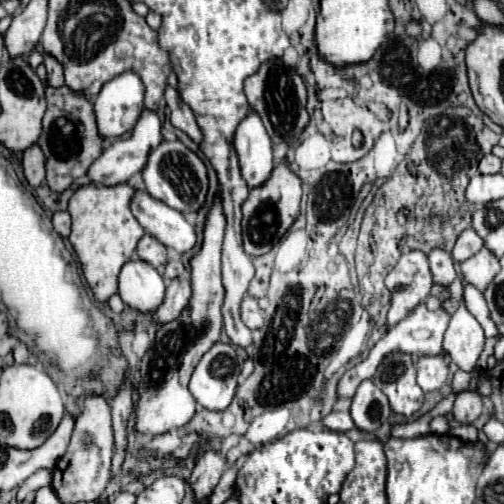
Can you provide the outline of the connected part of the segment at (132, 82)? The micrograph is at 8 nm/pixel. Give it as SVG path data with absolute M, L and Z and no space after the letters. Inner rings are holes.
M120 74L102 86L94 98L94 114L100 138L118 138L120 134L132 132L138 114L144 104L142 82L136 74Z

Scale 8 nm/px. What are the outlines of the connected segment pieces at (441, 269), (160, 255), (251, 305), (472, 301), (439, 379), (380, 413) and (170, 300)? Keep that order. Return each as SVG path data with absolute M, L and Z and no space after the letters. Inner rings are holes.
M434 248L428 254L428 260L430 260L430 270L432 270L432 276L434 276L434 282L444 284L444 286L452 284L452 280L456 278L452 254L444 248Z
M144 234L136 246L136 254L140 260L152 264L154 268L158 266L164 266L166 260L168 260L168 250L164 244L160 244L154 236L150 234Z
M246 296L246 298L242 300L240 312L242 312L242 322L244 322L248 328L258 328L258 326L262 326L262 310L258 308L256 298Z
M466 284L464 286L464 300L466 300L466 308L472 312L472 316L480 322L480 326L484 328L484 334L486 338L494 338L498 336L498 330L490 318L490 312L486 308L486 300L484 300L484 294L472 286L472 284Z
M420 358L416 362L416 374L418 374L416 378L418 386L424 392L432 392L432 390L438 390L446 382L450 368L444 358Z
M370 380L362 382L360 388L356 390L352 398L352 408L350 408L352 420L360 430L374 432L378 430L390 416L390 406L388 398L378 390Z
M182 274L178 278L172 280L172 284L166 288L166 298L162 302L162 306L158 306L158 310L154 312L154 322L166 324L176 320L182 310L188 306L192 298L192 286L190 286L190 276Z

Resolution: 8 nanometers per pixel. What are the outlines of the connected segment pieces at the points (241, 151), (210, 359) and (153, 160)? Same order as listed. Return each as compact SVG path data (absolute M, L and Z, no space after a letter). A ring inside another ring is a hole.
M250 112L238 126L234 136L234 148L240 158L242 178L248 188L264 186L272 174L272 142L262 126L258 114Z
M216 342L194 370L190 378L190 394L202 408L222 412L234 400L238 374L240 366L232 344Z
M164 140L158 148L154 148L146 168L142 170L142 176L146 182L148 194L178 212L198 212L206 204L206 194L208 194L206 166L180 140L174 140L174 142Z

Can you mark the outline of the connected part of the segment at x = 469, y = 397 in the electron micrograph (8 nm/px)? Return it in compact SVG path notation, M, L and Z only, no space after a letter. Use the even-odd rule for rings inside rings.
M466 390L456 396L452 414L456 420L460 420L464 424L472 424L482 414L482 406L484 406L482 398L474 390Z

